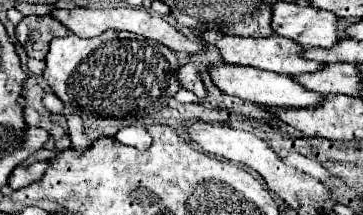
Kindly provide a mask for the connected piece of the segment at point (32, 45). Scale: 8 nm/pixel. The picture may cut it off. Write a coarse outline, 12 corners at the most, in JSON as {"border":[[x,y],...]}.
{"border":[[26,16],[16,38],[30,58],[44,60],[54,36],[68,36],[52,16]]}

